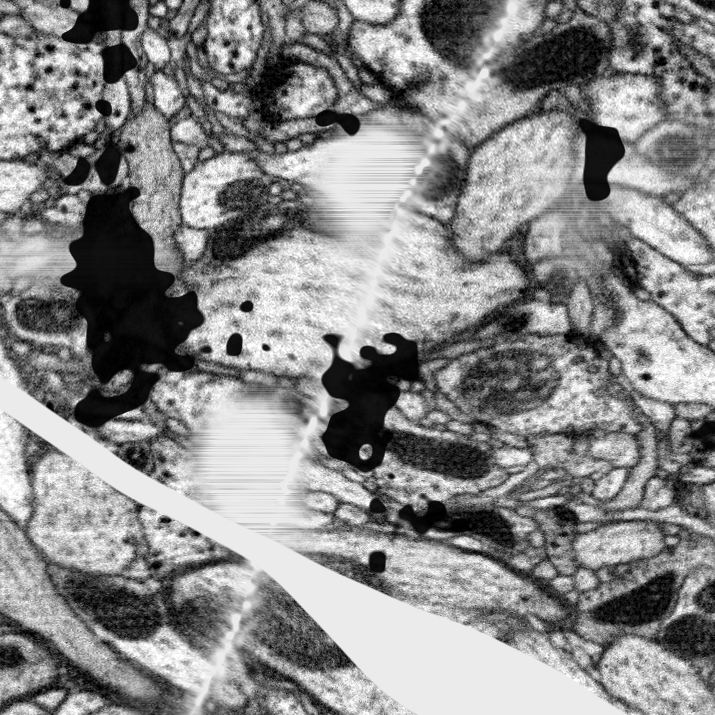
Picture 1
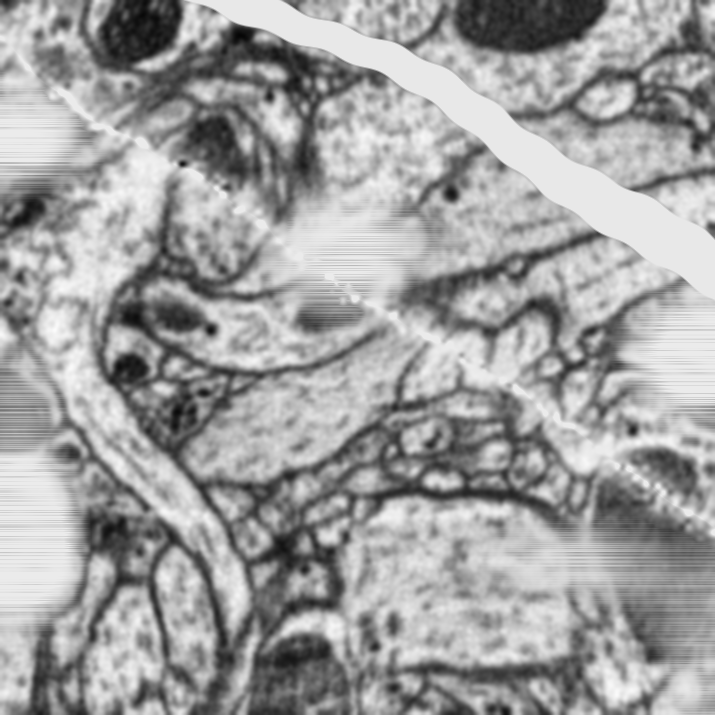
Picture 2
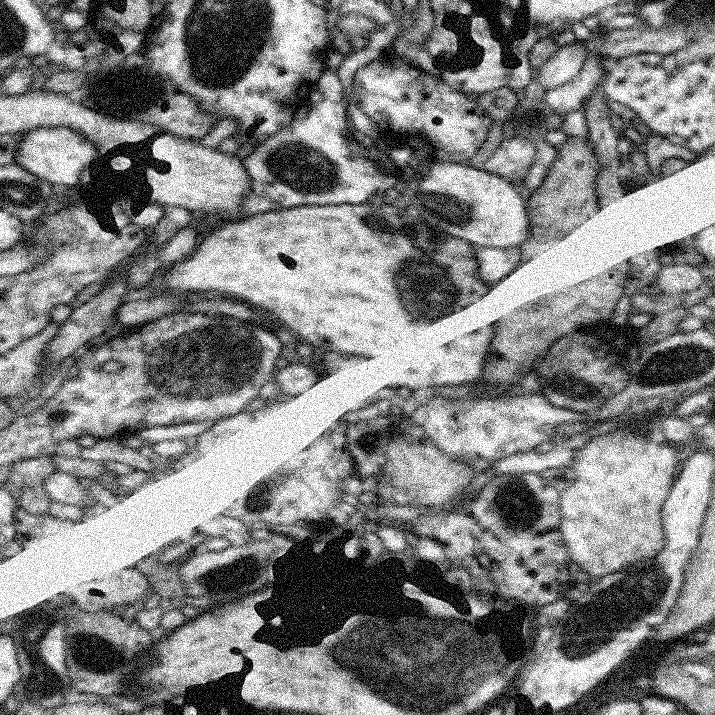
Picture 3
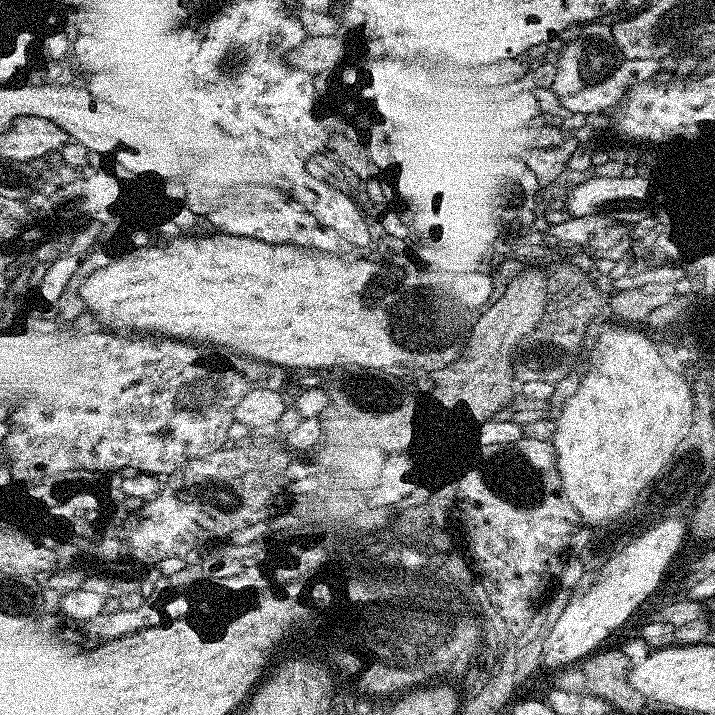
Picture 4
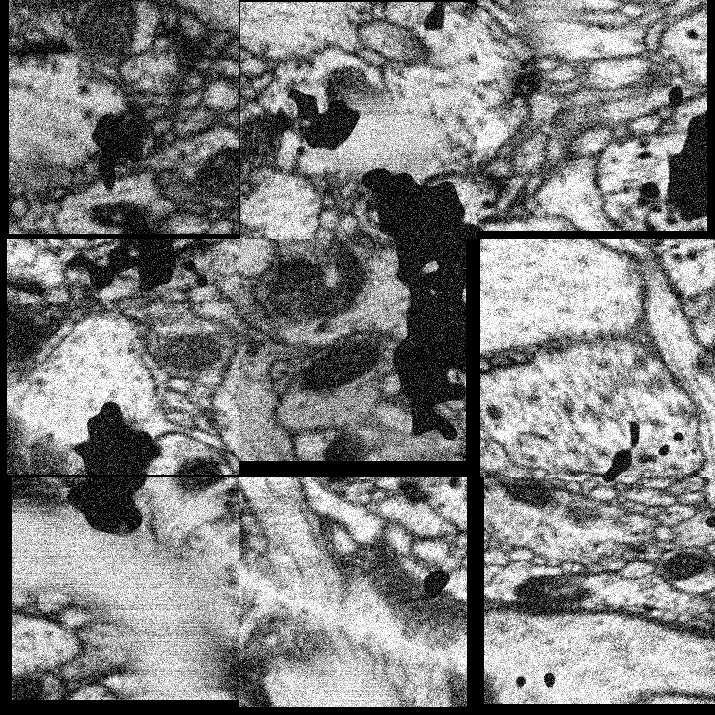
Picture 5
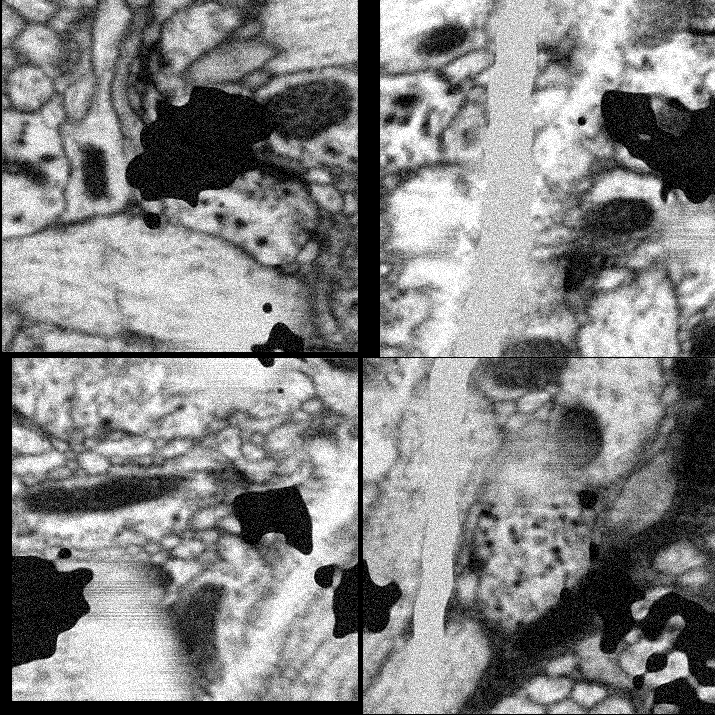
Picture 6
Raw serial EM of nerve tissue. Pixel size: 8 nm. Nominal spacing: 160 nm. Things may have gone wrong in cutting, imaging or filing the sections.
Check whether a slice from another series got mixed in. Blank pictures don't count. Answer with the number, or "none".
2

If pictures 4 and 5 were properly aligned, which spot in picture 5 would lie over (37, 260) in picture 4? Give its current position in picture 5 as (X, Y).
(665, 250)

